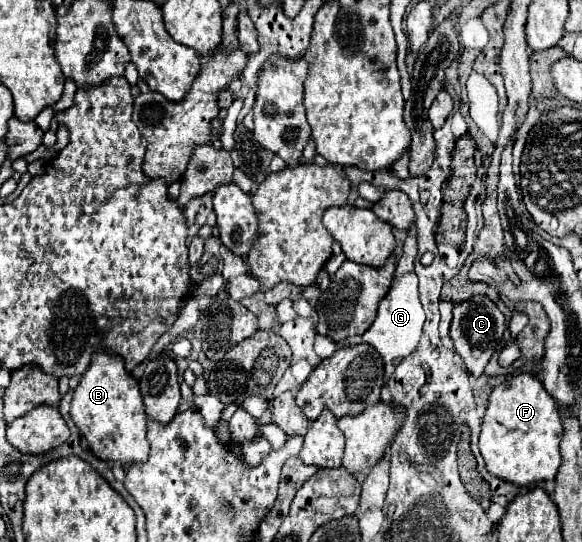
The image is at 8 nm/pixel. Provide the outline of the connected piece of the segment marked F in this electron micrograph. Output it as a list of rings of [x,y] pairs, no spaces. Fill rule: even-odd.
[[[521,373],[493,389],[479,435],[479,451],[491,475],[521,487],[555,479],[561,463],[561,437],[563,425],[555,399],[535,375]]]

